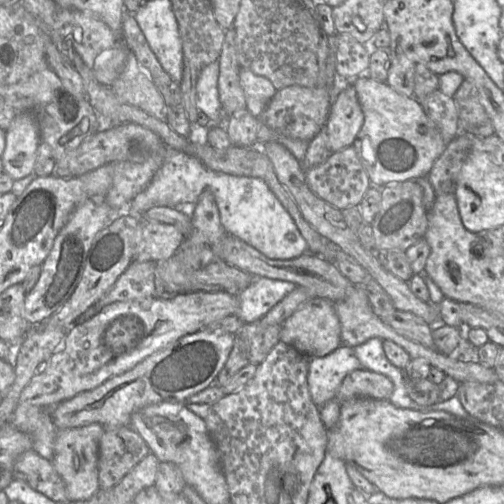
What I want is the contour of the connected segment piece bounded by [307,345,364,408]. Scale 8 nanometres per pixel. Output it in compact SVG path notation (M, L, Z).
M345 345L324 357L310 358L307 381L313 403L321 408L334 399L345 377L358 369L364 368L353 348Z

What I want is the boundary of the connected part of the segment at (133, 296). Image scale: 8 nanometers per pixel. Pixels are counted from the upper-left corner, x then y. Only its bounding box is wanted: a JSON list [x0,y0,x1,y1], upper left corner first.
[95,260,156,309]

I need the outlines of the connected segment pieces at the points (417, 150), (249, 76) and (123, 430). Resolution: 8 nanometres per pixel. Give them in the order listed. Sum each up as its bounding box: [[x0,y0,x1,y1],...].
[[351,74,447,188],[239,67,276,118],[98,426,149,489]]

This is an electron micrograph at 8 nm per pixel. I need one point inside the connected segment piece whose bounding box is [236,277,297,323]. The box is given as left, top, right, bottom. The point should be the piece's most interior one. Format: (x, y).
(255, 301)

